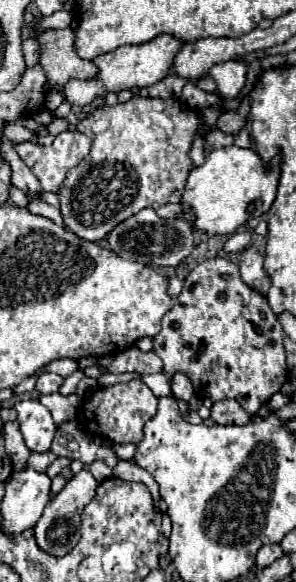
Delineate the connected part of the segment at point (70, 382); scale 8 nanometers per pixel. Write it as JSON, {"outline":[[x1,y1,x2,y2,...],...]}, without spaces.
{"outline":[[78,369,76,373,72,373,72,375,68,375,66,379,64,379,64,383,62,383,62,387,60,387,60,393,62,395,72,395,74,391,76,391,76,385,78,385,78,381,84,377,84,373]]}

